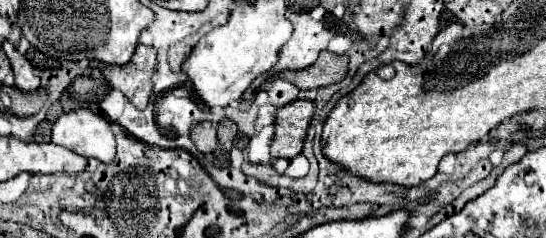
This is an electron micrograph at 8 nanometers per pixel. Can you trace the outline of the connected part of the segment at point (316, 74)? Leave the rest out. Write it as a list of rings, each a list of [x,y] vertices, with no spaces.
[[[323,50],[315,64],[303,70],[283,70],[277,76],[289,80],[299,90],[313,90],[329,84],[337,84],[347,76],[347,56],[337,56],[329,50]]]

